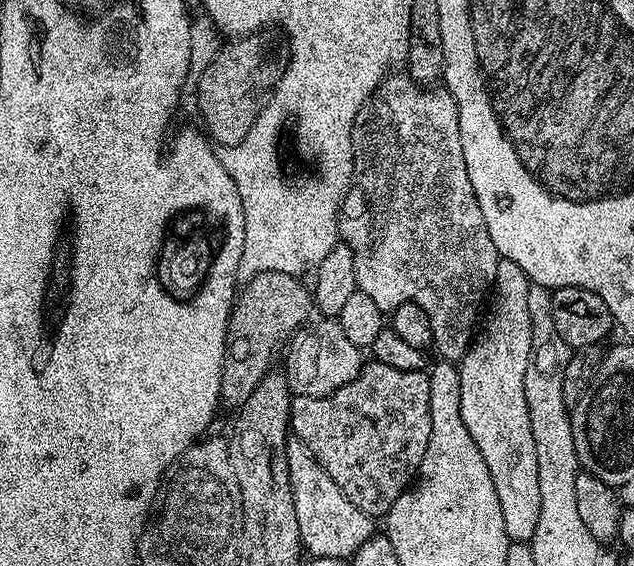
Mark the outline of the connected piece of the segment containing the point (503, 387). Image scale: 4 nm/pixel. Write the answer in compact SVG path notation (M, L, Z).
M499 257L496 264L496 276L489 299L490 311L485 311L480 322L480 329L475 333L470 347L466 350L462 361L457 363L460 372L460 420L464 420L464 428L476 440L476 448L480 448L480 456L484 456L484 464L488 464L488 473L492 475L492 484L496 484L496 500L500 500L500 513L504 516L504 532L511 542L529 543L530 537L536 532L536 524L540 524L540 471L536 468L536 440L532 440L532 420L528 420L528 400L524 400L524 372L530 370L530 353L532 352L532 316L528 316L528 292L532 283L520 264L512 264L512 260Z

